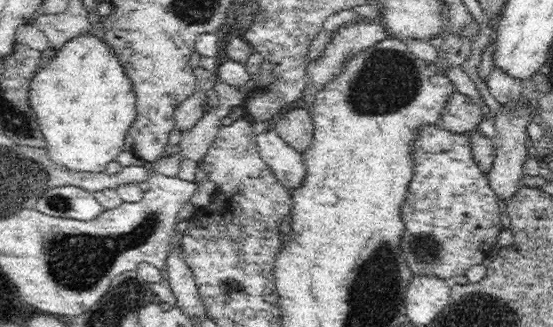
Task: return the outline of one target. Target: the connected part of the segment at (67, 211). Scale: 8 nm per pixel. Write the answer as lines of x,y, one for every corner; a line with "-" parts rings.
77,186
49,188
39,196
35,209
53,217
81,221
95,219
104,210
93,192

